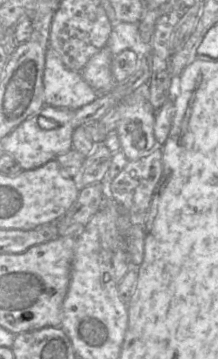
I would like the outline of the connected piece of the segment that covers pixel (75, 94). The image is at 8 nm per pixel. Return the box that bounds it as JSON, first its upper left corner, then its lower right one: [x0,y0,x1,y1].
[43,46,100,109]

